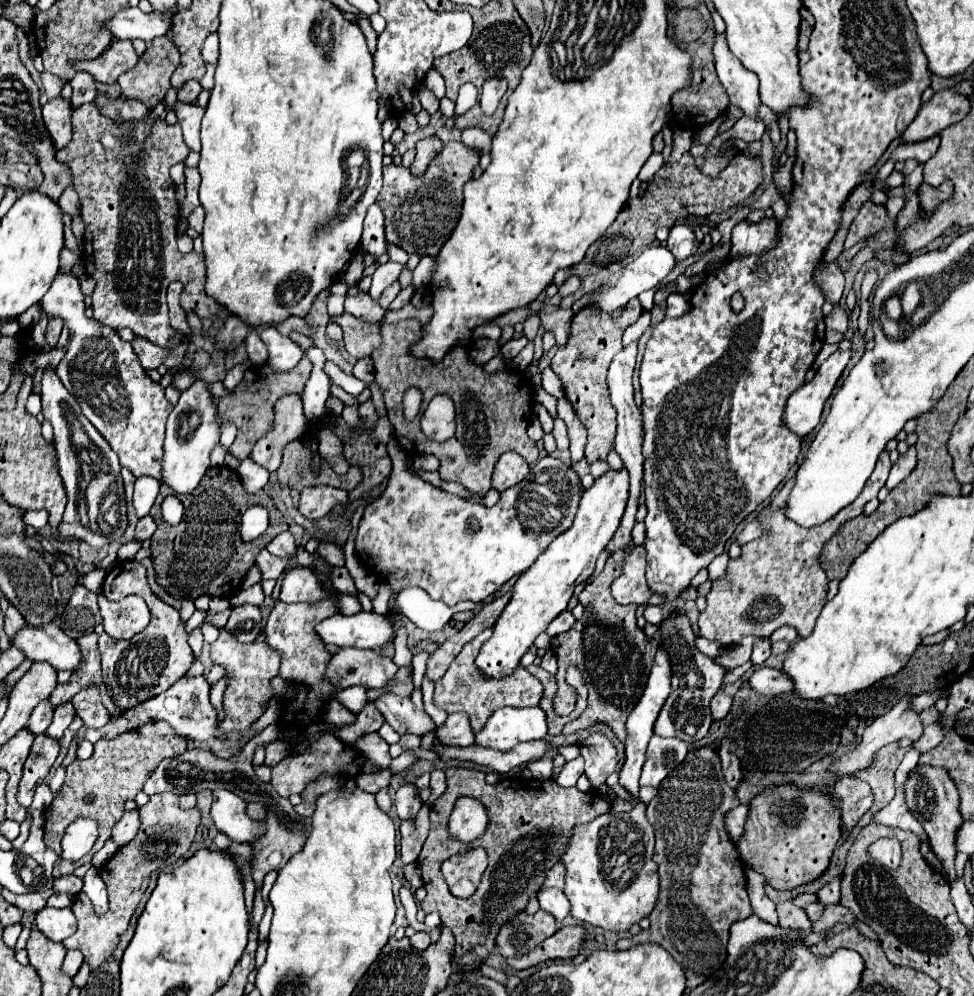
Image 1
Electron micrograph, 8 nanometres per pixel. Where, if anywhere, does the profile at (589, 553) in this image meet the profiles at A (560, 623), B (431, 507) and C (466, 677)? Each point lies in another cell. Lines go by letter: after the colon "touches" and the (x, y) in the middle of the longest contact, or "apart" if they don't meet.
A: touches (554, 619)
B: touches (557, 535)
C: touches (482, 671)

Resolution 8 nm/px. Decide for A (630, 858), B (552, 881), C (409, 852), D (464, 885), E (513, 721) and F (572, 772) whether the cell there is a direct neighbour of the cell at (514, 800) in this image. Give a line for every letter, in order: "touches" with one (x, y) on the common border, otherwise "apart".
A: touches (576, 826)
B: touches (548, 871)
C: touches (427, 834)
D: touches (480, 877)
E: apart
F: touches (562, 785)

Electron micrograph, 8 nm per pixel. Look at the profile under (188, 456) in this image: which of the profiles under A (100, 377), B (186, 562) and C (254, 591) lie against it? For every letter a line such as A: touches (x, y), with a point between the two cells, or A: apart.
A: touches (163, 442)
B: touches (197, 484)
C: apart

